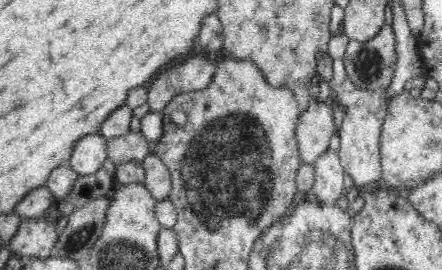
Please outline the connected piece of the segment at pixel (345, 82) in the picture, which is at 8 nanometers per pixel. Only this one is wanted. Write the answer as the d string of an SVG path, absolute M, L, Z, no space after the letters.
M342 58L332 60L333 76L329 82L332 91L340 97L344 107L342 126L339 130L341 147L339 148L340 162L345 174L352 178L357 190L366 188L367 184L382 182L382 165L380 152L381 128L387 112L386 90L364 90L357 88L345 72Z

